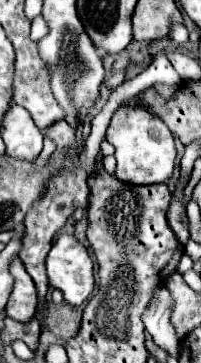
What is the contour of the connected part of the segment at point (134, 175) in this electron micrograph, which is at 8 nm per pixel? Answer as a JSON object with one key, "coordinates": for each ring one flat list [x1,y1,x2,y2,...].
{"coordinates":[[136,102,124,104,120,106,120,110,114,112,110,126,106,130,106,140,116,148,114,156,118,166,114,176,118,180,134,186,146,186,146,184,166,182,172,176,176,160,174,136,160,118,154,118,154,114,150,114]]}

